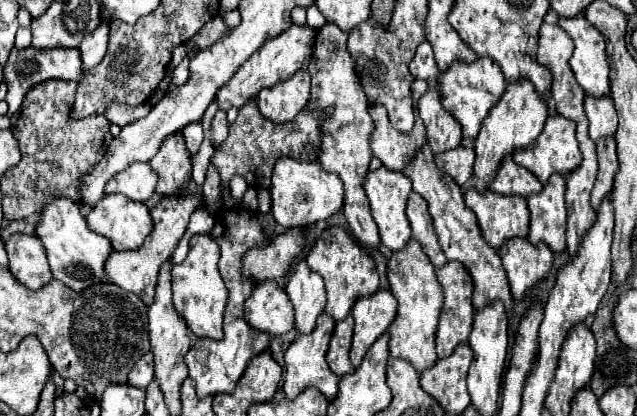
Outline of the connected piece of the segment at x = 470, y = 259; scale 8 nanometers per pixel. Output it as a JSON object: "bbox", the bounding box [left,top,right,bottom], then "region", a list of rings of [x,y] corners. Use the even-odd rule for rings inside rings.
{"bbox":[403,145,513,315],"region":[[[427,145],[419,147],[417,155],[413,155],[411,163],[407,163],[407,167],[403,169],[403,173],[413,181],[413,191],[419,193],[429,207],[429,213],[433,217],[433,227],[439,239],[439,245],[445,253],[445,257],[451,261],[459,261],[471,281],[473,281],[473,307],[485,307],[489,303],[493,303],[495,299],[501,299],[505,303],[507,313],[511,315],[511,307],[513,307],[513,299],[511,299],[511,291],[509,291],[509,283],[507,283],[507,275],[503,271],[501,265],[501,257],[499,253],[487,245],[487,241],[483,239],[479,225],[477,225],[477,217],[471,209],[465,207],[463,203],[463,193],[461,187],[443,171],[439,171],[433,163],[433,153]]]}

